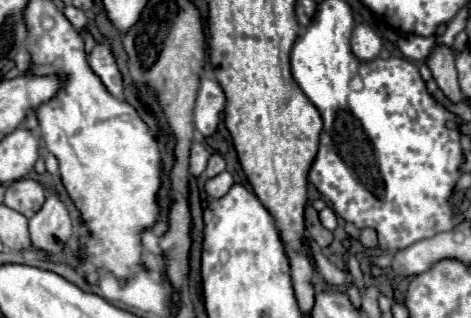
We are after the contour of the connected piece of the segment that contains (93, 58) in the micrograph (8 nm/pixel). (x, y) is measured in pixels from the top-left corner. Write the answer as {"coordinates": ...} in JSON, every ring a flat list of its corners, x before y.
{"coordinates":[[97,44,89,56,89,66,91,70,101,78,103,86,107,88,107,92,115,98,121,98,123,94,123,82,121,82,121,74,119,68,113,60,113,54,109,50,109,46,105,44]]}

